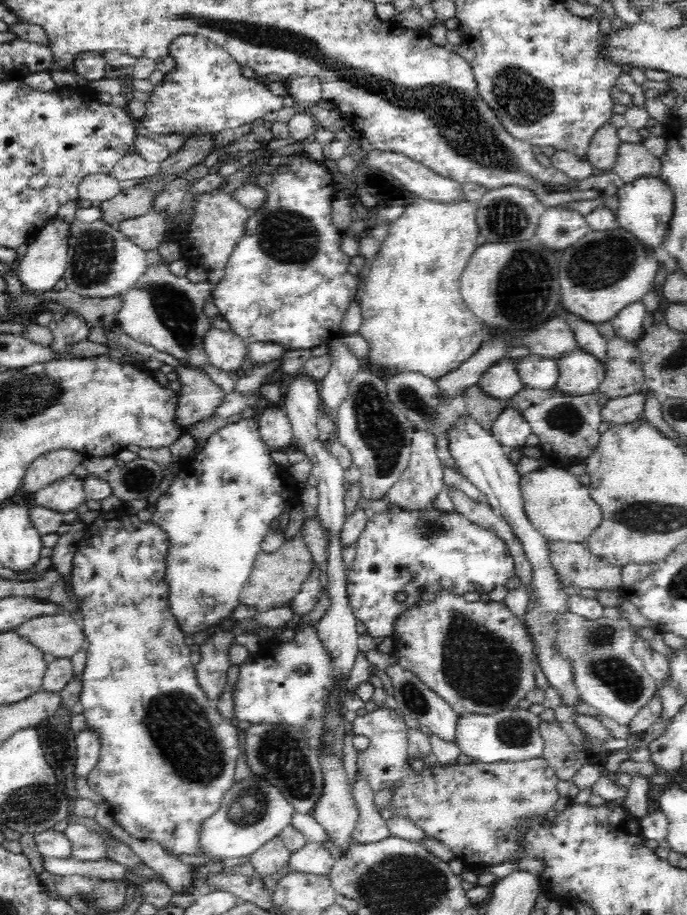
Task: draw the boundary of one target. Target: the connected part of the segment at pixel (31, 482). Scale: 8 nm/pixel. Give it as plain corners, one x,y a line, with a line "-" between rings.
48,450
28,466
21,484
29,493
40,490
57,478
72,474
74,468
85,459
86,456
76,450

